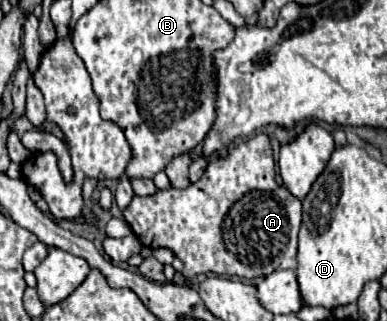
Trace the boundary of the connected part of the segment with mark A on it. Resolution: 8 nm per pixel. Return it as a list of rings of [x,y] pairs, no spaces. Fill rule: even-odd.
[[[255,135],[253,139],[233,147],[225,159],[209,159],[205,175],[183,191],[169,189],[159,191],[153,197],[133,197],[131,205],[123,211],[123,217],[143,245],[151,249],[165,247],[173,251],[173,255],[183,261],[181,273],[187,279],[193,279],[207,271],[217,275],[229,273],[245,279],[257,279],[267,277],[279,269],[297,267],[297,231],[301,225],[301,201],[297,201],[283,185],[277,185],[271,143],[265,135]]]

